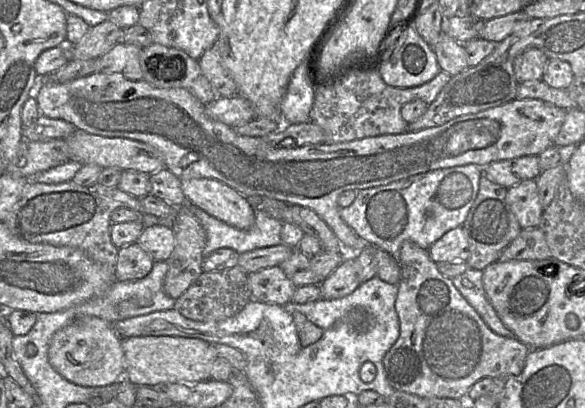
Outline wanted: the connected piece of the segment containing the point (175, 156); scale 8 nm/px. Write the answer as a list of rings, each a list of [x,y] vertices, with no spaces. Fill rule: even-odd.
[[[93,73],[65,83],[40,79],[34,96],[41,115],[45,117],[65,120],[77,130],[90,134],[132,139],[154,147],[162,154],[165,169],[181,180],[212,178],[233,188],[248,200],[268,197],[312,209],[333,230],[345,253],[357,252],[367,243],[340,217],[337,202],[344,191],[383,186],[437,169],[467,164],[475,164],[482,169],[496,161],[526,155],[539,156],[546,148],[554,145],[566,115],[565,109],[551,103],[539,99],[516,98],[500,106],[458,116],[441,126],[423,130],[339,143],[279,147],[267,143],[262,137],[240,135],[233,127],[213,120],[208,116],[205,104],[185,88],[161,89],[143,79],[132,81],[117,73]]]

